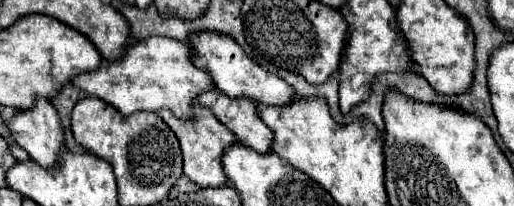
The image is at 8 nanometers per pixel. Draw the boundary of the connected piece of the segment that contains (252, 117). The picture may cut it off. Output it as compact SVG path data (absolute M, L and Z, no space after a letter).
M210 90L198 96L200 106L206 106L218 116L222 124L226 124L238 138L240 144L256 150L258 154L272 152L274 132L260 120L258 108L252 100L238 98L230 100L224 92Z

